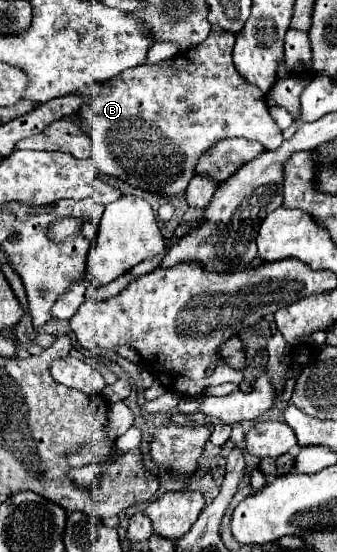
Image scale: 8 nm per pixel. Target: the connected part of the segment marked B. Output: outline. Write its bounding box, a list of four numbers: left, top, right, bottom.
[76,27,284,199]

